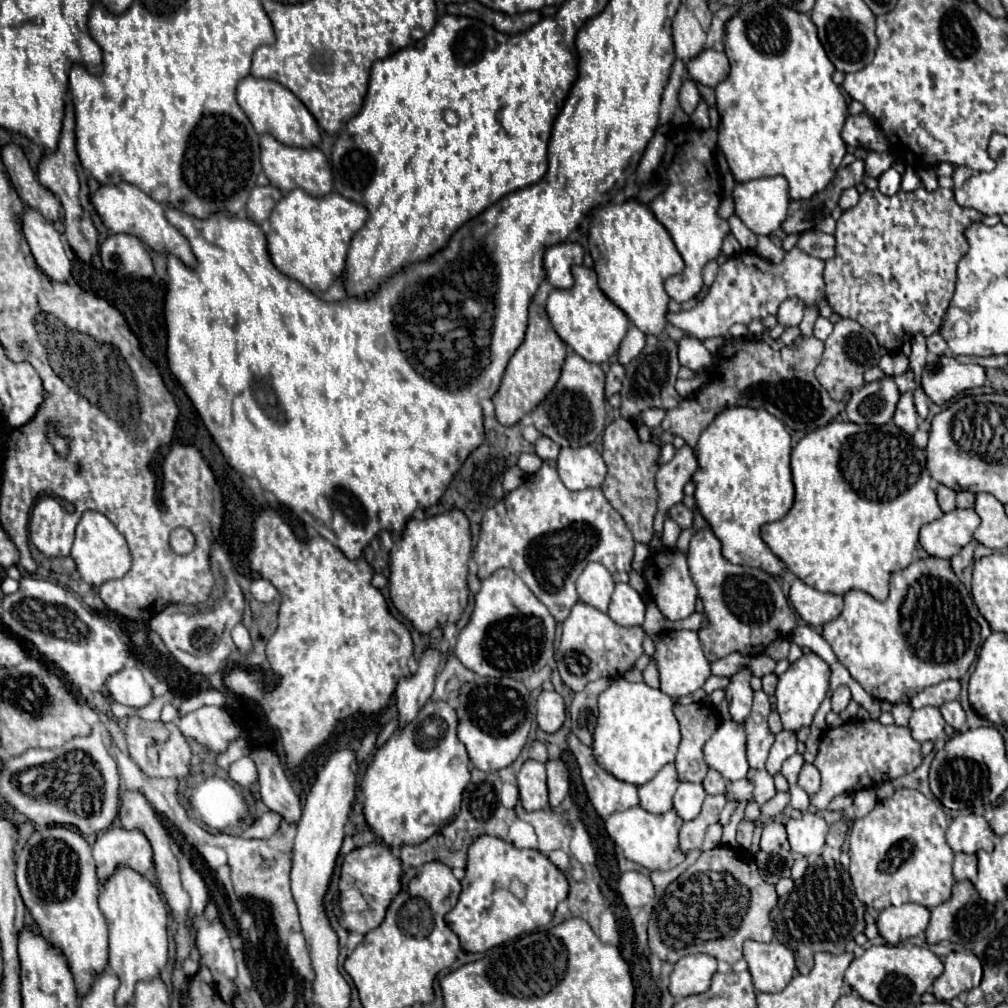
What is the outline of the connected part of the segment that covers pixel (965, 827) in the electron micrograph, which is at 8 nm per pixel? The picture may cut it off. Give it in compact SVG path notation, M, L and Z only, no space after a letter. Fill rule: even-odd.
M968 814L956 816L946 832L946 842L954 852L974 854L978 850L990 852L996 842L996 834L990 830L988 822L982 816Z

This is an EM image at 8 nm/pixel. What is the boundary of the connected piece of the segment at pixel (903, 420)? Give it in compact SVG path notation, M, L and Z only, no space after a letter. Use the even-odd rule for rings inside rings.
M902 394L900 396L900 402L896 406L896 412L894 412L894 422L900 430L908 432L908 434L914 434L916 428L918 428L918 414L916 414L916 408L914 408L914 400L910 394Z

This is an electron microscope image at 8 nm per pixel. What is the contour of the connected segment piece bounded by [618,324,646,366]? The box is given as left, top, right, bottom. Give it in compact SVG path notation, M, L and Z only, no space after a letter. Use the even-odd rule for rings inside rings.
M632 324L632 326L628 328L626 338L624 338L622 344L620 344L620 350L618 350L618 362L626 366L632 358L636 358L636 356L642 352L644 344L646 344L646 334L644 334L642 330L638 330L638 328Z

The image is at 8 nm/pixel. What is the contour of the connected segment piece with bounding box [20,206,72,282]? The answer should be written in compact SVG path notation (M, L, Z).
M24 208L20 214L22 232L30 250L38 262L38 266L56 282L66 282L70 276L70 260L64 252L60 234L38 210Z

